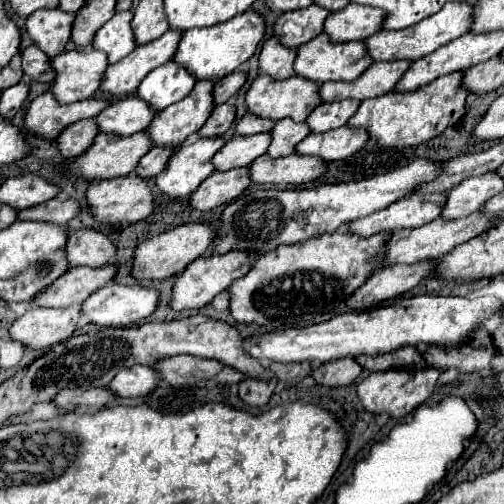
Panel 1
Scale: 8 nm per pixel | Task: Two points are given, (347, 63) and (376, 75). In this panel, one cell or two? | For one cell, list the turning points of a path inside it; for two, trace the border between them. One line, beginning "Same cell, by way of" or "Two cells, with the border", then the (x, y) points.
Two cells, with the border (320, 85), (330, 81), (356, 80), (374, 64), (374, 61)

